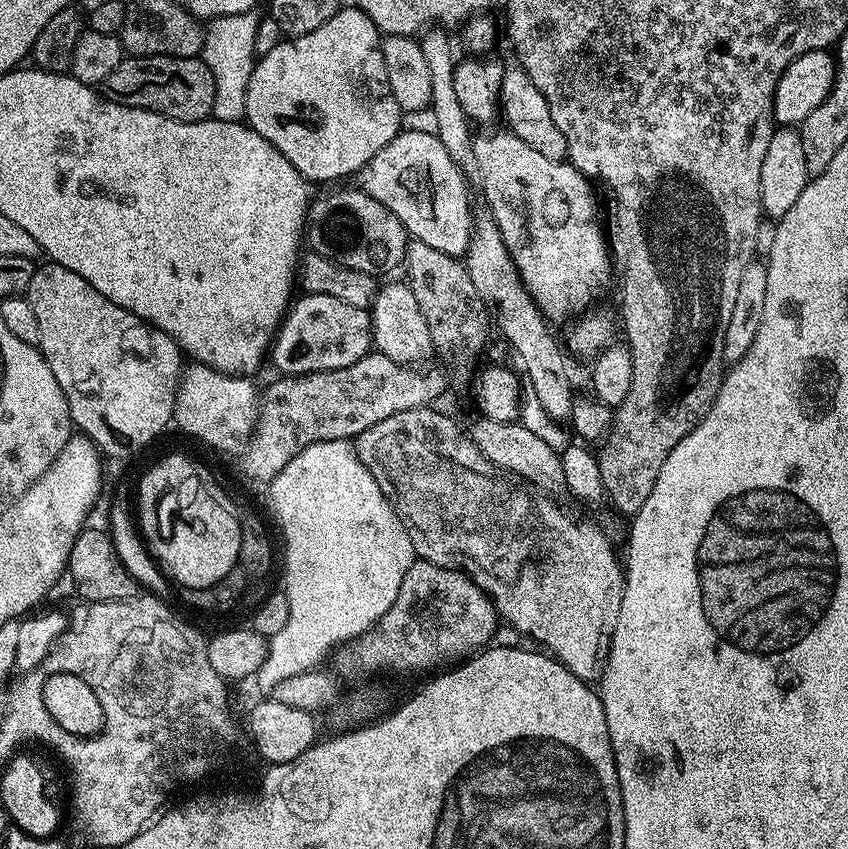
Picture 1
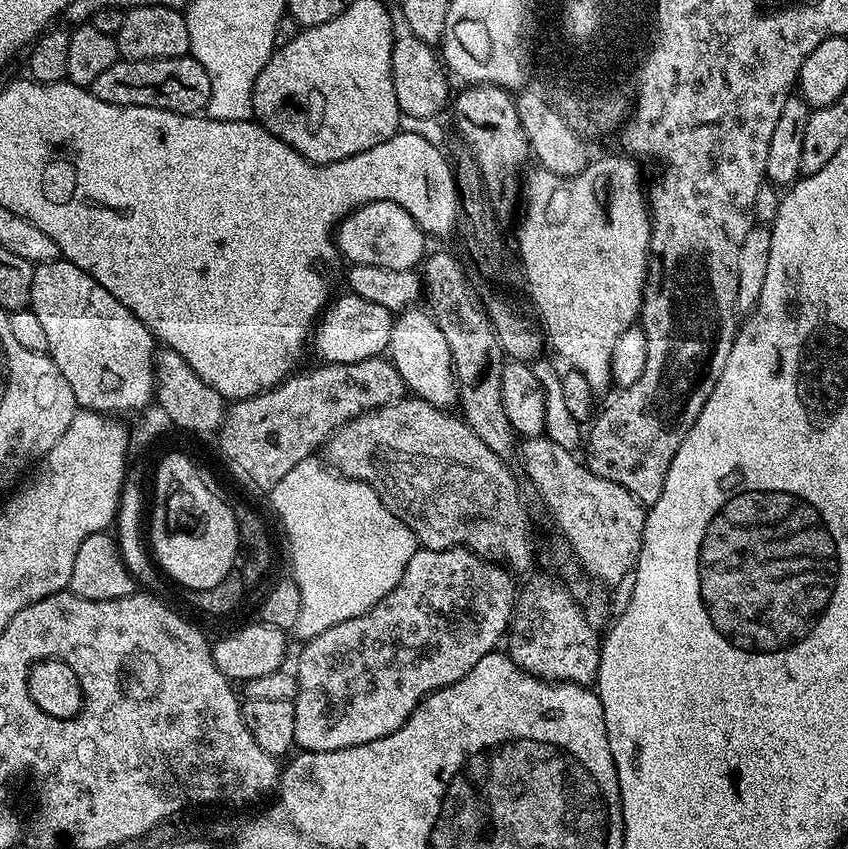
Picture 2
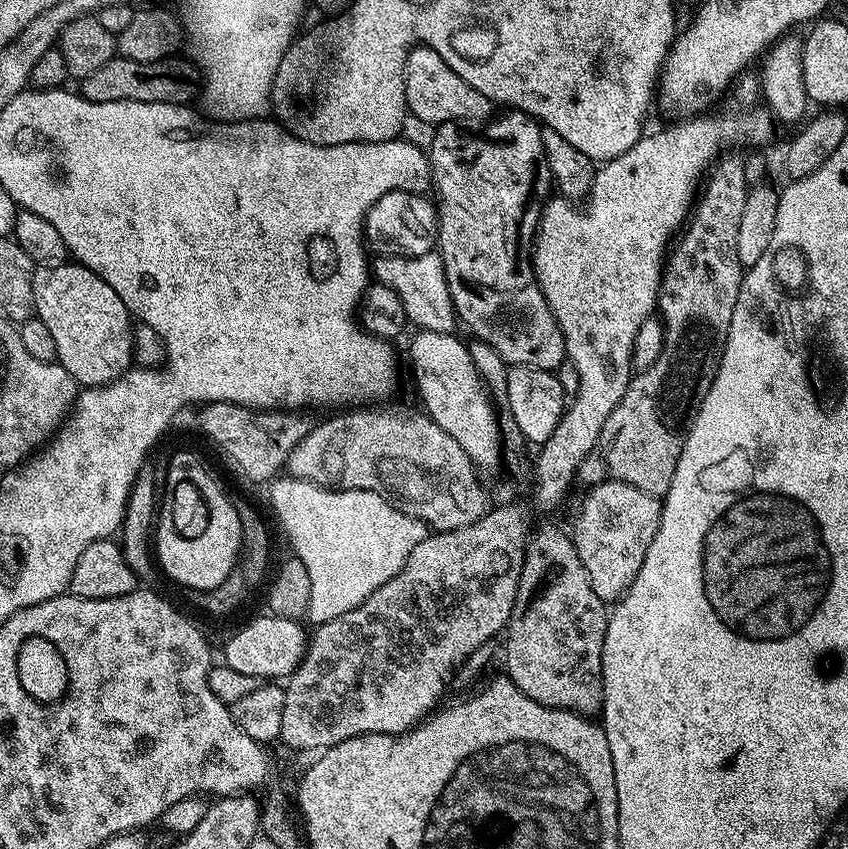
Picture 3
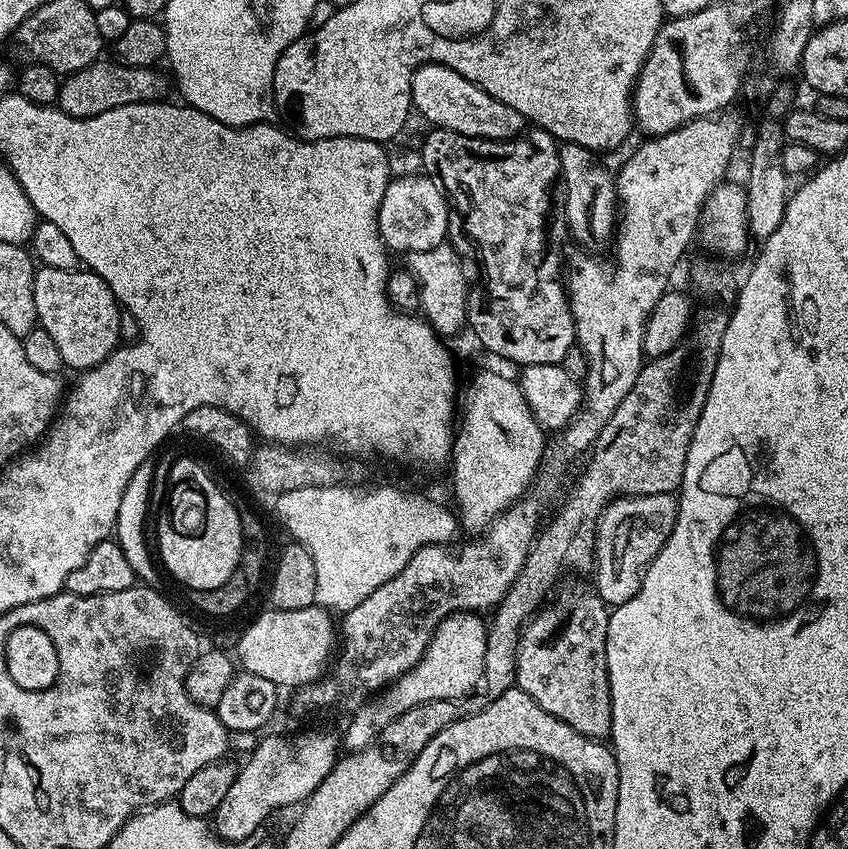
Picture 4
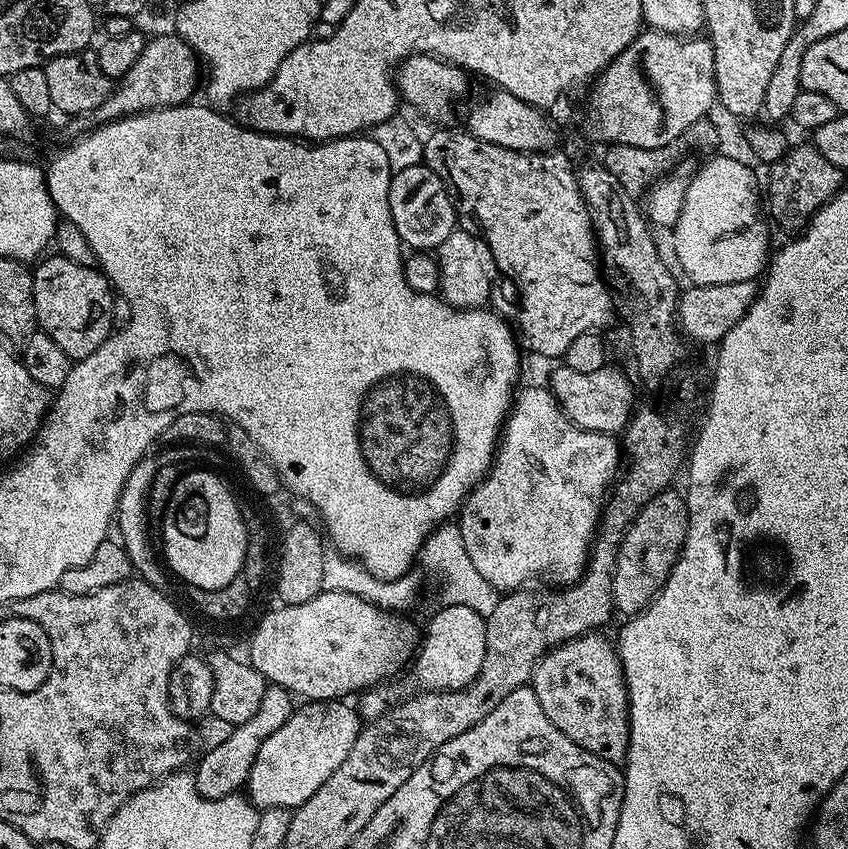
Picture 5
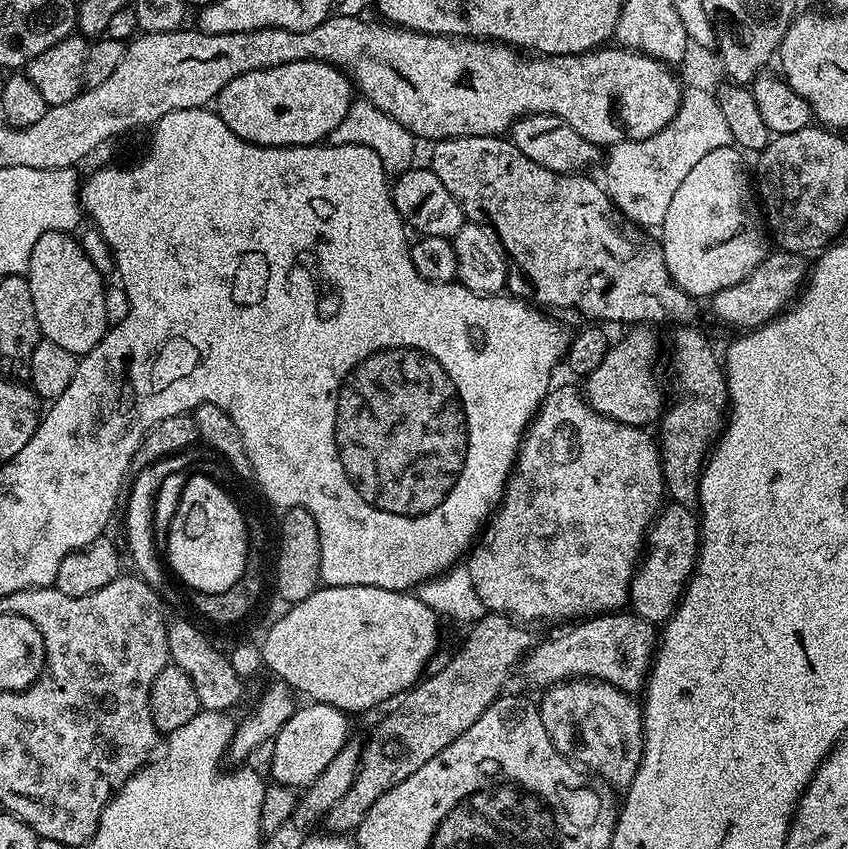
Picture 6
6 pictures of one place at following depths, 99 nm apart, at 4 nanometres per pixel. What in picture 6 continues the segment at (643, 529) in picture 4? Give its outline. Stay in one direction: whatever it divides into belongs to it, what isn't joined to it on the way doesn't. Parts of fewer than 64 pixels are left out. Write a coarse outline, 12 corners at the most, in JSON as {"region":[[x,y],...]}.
{"region":[[669,503],[647,533],[631,611],[657,626],[696,571],[700,526]]}

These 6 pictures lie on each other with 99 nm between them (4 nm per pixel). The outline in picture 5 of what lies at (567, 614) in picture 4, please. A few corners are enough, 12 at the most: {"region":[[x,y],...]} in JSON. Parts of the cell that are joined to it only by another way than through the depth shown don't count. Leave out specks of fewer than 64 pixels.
{"region":[[587,632],[544,653],[530,687],[570,742],[628,759],[617,649]]}

